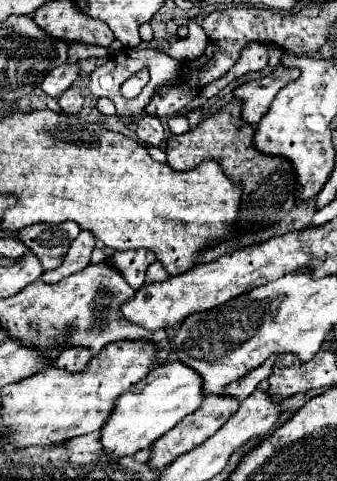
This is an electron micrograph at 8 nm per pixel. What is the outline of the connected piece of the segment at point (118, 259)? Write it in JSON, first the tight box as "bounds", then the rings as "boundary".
{"bounds":[110,248,156,288],"boundary":[[[146,248],[140,250],[124,250],[124,252],[114,252],[110,258],[110,264],[122,274],[122,278],[134,288],[144,286],[144,274],[146,268],[156,260],[152,252],[146,252]]]}

